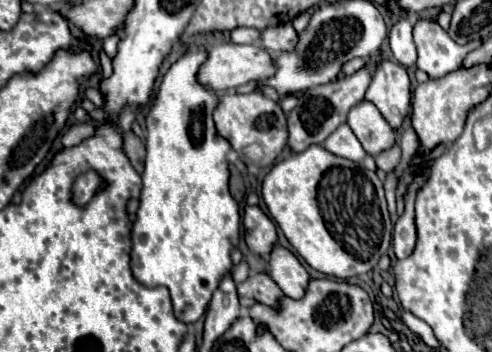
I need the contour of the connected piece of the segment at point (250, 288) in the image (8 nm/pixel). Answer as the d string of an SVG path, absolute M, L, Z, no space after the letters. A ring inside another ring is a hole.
M254 274L238 286L238 296L248 296L260 304L280 310L280 302L284 298L284 292L280 292L278 284L268 274Z

